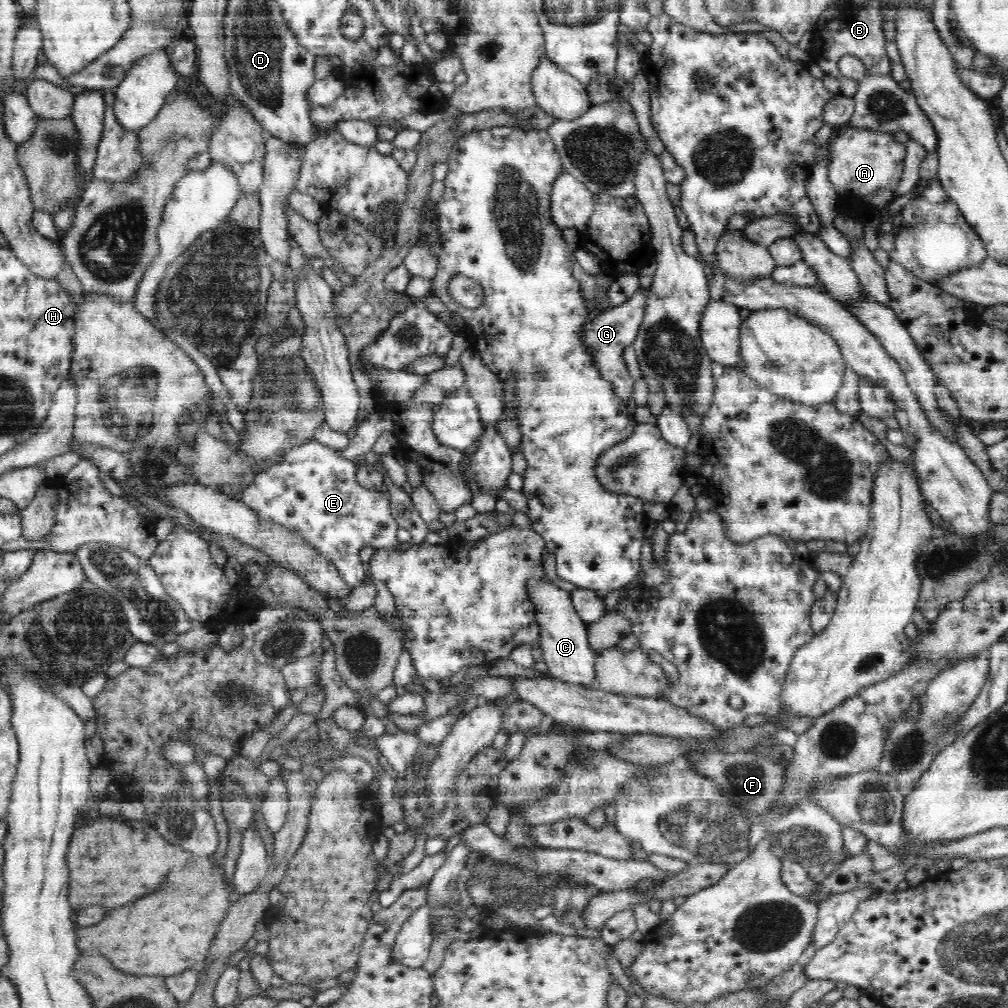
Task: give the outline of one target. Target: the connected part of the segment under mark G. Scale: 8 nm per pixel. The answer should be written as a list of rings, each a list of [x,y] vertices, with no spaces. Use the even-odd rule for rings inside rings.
[[[638,289],[625,303],[608,307],[601,312],[594,312],[590,321],[583,327],[584,343],[594,357],[594,363],[600,371],[600,376],[612,383],[617,397],[630,398],[633,393],[634,379],[626,370],[622,352],[626,346],[634,342],[644,319],[644,306],[648,302],[648,289]]]

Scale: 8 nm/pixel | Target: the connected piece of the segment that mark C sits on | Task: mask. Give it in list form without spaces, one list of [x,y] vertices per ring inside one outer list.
[[[530,578],[526,587],[532,607],[536,611],[534,615],[538,617],[540,647],[550,677],[587,689],[595,687],[595,663],[598,656],[592,651],[592,647],[588,646],[587,627],[574,610],[571,593],[560,589],[546,578]]]

